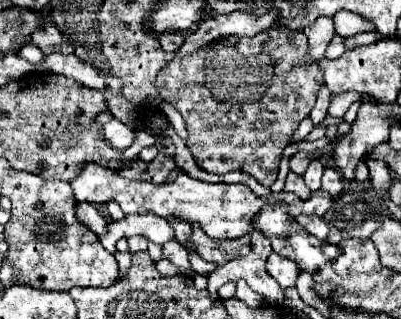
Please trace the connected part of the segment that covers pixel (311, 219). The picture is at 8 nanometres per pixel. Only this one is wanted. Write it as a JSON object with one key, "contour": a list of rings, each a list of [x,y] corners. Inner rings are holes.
{"contour":[[[297,216],[295,220],[299,222],[301,228],[305,228],[313,236],[327,236],[329,234],[327,222],[325,220],[319,220],[317,216]]]}

